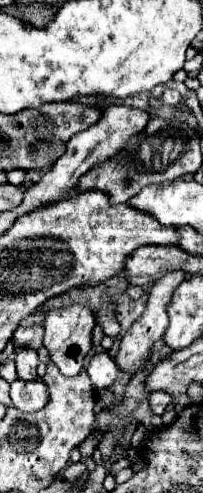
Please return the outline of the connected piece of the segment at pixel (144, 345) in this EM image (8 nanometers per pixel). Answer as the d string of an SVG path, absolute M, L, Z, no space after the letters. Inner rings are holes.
M171 271L171 273L167 273L165 277L161 277L161 279L153 285L153 289L151 289L151 293L149 293L147 307L145 307L143 315L141 315L141 317L139 317L139 321L135 321L135 323L127 329L127 333L121 337L119 351L117 351L115 359L113 359L121 373L125 373L125 375L133 377L139 369L145 369L145 367L147 367L149 357L151 357L151 349L153 349L155 341L159 341L159 339L165 335L167 327L169 327L167 305L171 303L171 297L173 297L175 287L177 287L183 279L185 279L185 273L183 273L183 271Z

